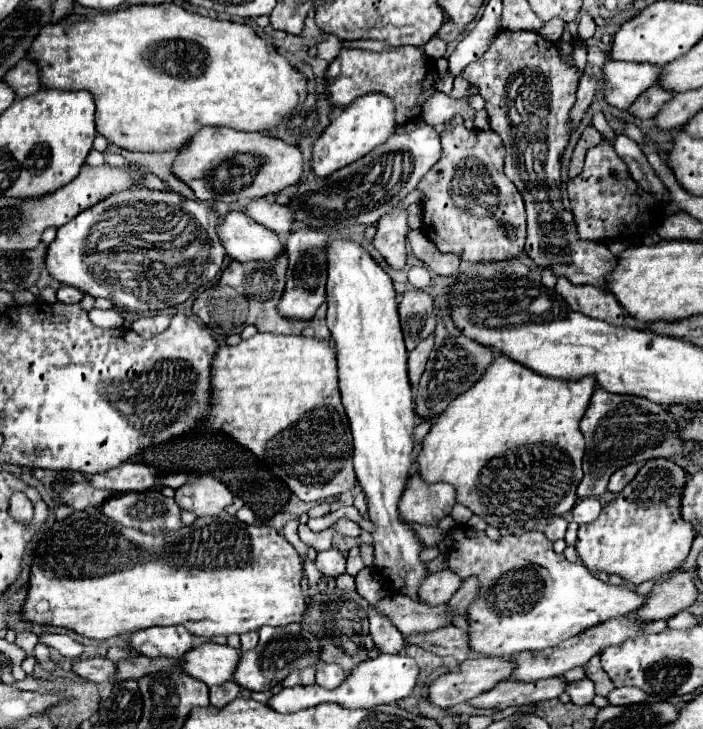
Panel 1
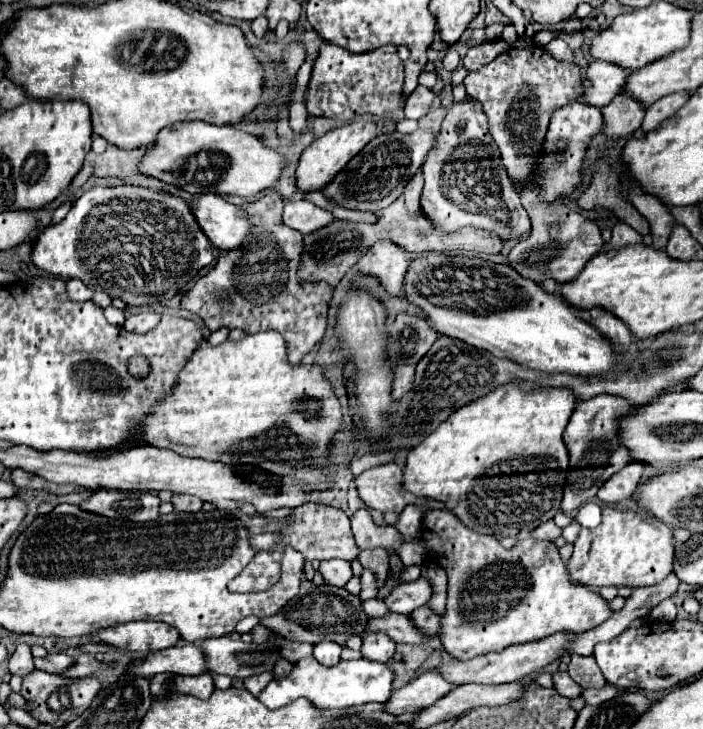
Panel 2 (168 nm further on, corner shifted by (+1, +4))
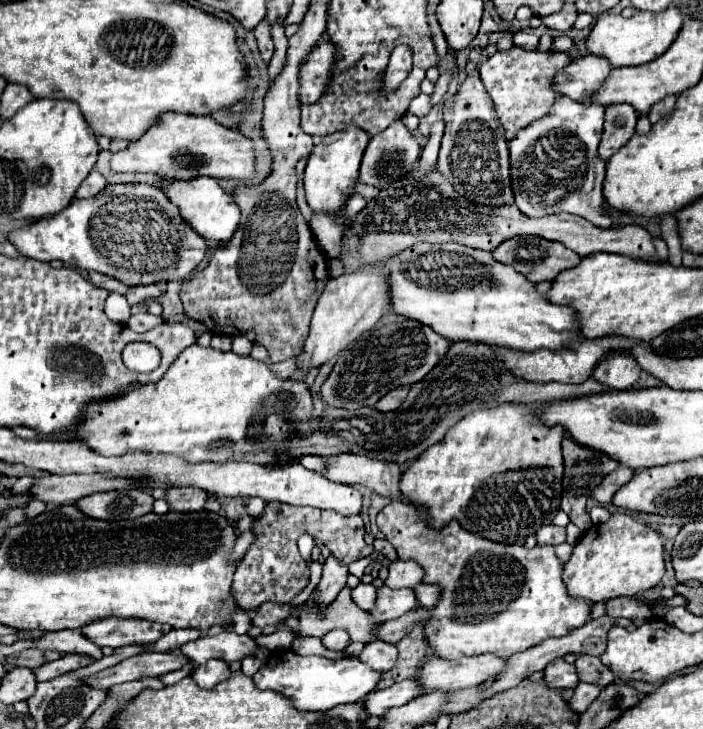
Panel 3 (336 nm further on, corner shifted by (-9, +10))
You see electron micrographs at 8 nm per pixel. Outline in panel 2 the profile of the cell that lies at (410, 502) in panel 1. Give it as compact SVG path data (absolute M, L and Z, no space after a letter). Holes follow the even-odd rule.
M389 462L389 464L381 464L359 474L355 478L355 486L361 500L369 508L379 510L379 512L399 514L409 504L417 504L417 506L425 504L427 498L417 498L403 490L401 478L403 478L403 470L395 462Z

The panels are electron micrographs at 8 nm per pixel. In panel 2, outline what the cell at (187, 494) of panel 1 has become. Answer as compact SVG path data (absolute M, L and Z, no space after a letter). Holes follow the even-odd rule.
M173 494L171 504L177 512L199 512L203 506L203 500L197 496L187 496L187 494Z

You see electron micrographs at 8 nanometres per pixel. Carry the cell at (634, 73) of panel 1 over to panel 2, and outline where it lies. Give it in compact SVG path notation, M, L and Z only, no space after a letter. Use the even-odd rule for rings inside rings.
M593 60L587 68L585 78L587 78L587 84L583 84L581 102L603 108L623 90L627 72L621 70L621 66L615 66L611 62Z

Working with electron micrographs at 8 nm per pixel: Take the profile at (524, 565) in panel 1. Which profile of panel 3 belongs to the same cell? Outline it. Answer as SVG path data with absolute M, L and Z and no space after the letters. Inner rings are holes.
M403 500L387 504L377 514L377 526L395 546L399 558L413 558L425 568L423 582L443 586L443 596L425 626L425 636L435 648L437 656L457 660L463 656L479 656L485 652L493 652L509 658L547 638L569 634L571 630L583 626L583 622L591 620L591 602L587 604L587 600L579 600L567 594L567 586L561 578L563 562L557 558L555 546L537 544L535 548L525 548L517 542L491 542L479 534L471 534L469 530L461 528L457 520L451 520L443 528L433 528L429 520L431 516L427 508Z

